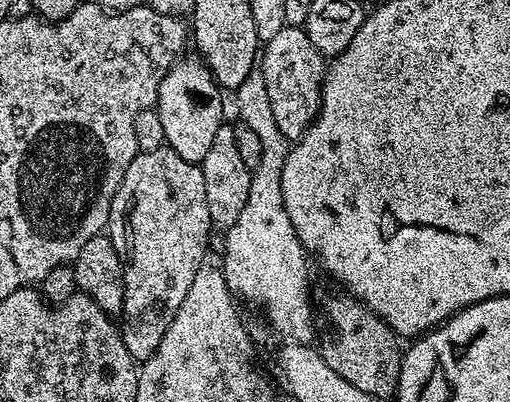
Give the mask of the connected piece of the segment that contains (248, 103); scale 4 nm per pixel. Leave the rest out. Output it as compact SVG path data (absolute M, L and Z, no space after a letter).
M254 69L247 81L235 88L235 95L236 118L259 136L263 154L259 165L251 169L251 193L247 193L247 205L243 205L243 213L239 213L239 221L235 221L235 225L224 232L225 280L234 296L242 300L245 298L247 302L265 310L274 329L285 335L281 337L294 343L312 344L315 303L313 307L309 300L309 267L305 264L307 252L283 205L283 161L287 161L291 141L279 133L271 101L267 101L267 85L263 85L261 70Z

